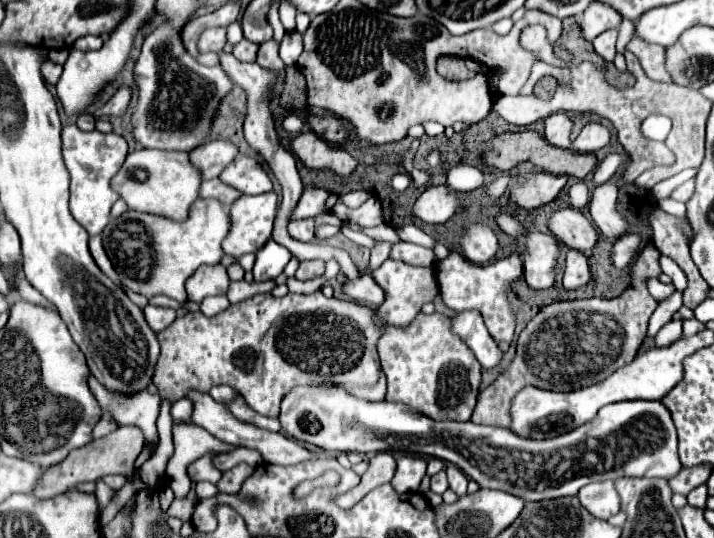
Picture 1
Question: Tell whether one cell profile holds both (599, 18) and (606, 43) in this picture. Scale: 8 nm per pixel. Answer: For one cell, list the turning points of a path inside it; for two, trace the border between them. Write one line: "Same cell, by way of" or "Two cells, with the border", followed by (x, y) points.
Two cells, with the border (592, 42), (596, 37), (598, 37), (598, 35), (601, 35), (604, 31), (619, 28)

